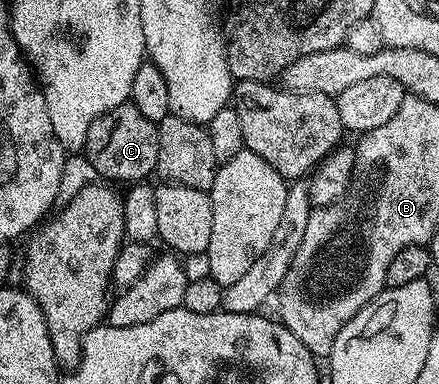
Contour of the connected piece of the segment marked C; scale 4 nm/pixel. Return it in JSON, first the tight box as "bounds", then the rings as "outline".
{"bounds":[82,100,158,184],"outline":[[[128,100],[109,108],[92,120],[83,141],[82,153],[91,162],[92,171],[96,175],[104,174],[107,177],[104,179],[123,182],[122,184],[141,182],[150,179],[150,174],[156,173],[158,131],[158,125],[145,120],[141,111]]]}

